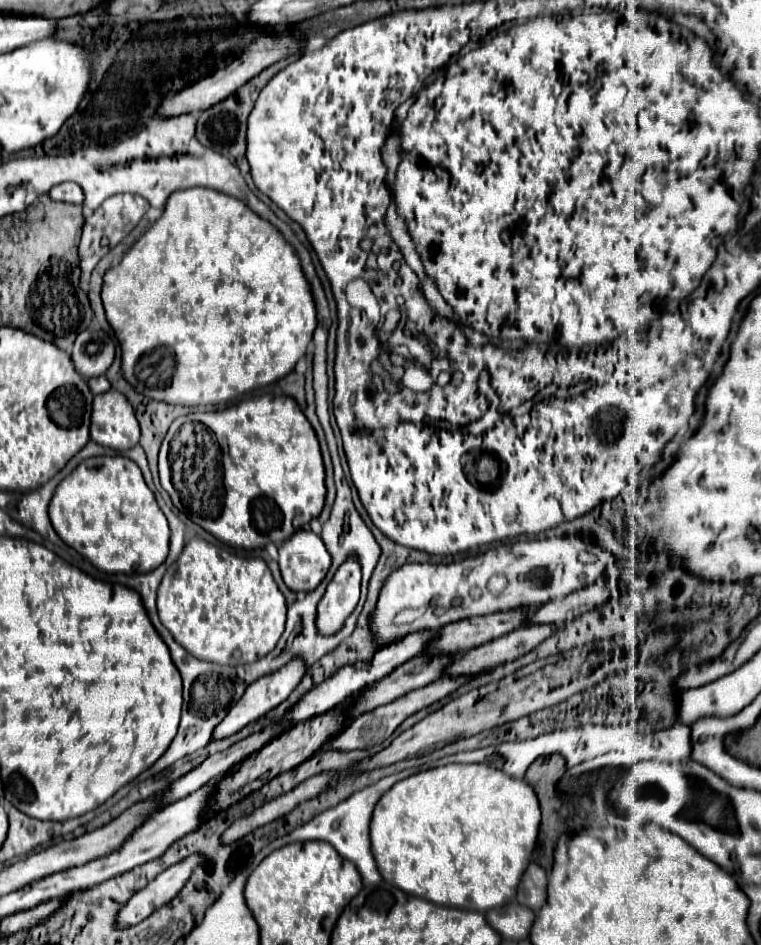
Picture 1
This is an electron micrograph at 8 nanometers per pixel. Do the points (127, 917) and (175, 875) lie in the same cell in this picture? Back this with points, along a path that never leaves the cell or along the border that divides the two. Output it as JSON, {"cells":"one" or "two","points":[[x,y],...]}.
{"cells":"one","points":[[151,890]]}

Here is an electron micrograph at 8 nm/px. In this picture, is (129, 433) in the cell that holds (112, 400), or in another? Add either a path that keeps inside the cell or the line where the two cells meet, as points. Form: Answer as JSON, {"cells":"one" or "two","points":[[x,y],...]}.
{"cells":"one","points":[[120,402]]}

